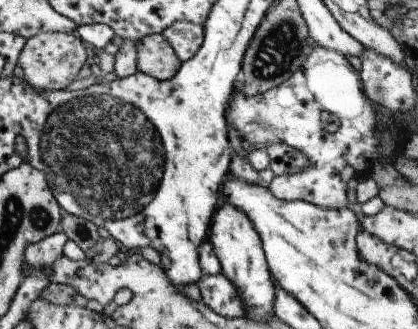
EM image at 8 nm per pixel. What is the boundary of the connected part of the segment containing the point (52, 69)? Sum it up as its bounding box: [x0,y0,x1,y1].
[16,32,86,91]

